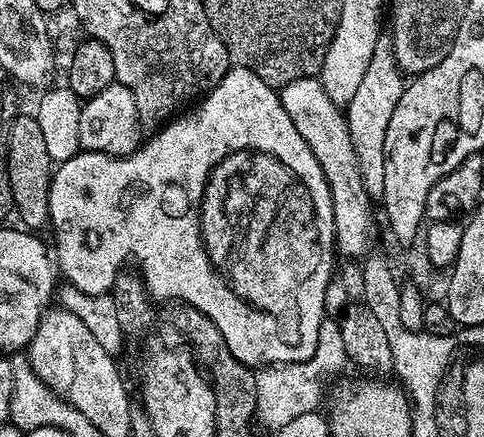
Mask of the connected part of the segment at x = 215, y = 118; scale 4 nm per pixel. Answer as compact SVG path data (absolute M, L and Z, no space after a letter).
M231 67L230 71L226 73L226 77L214 87L205 96L201 97L200 103L193 110L187 111L185 114L179 115L177 118L169 121L161 130L155 131L154 136L150 141L143 143L135 152L127 156L109 156L108 154L100 154L99 152L83 152L78 154L70 160L59 163L53 169L52 179L50 182L50 224L54 228L54 248L58 251L58 268L67 276L66 280L71 285L74 285L86 295L104 295L111 291L114 285L114 279L117 278L120 269L129 260L135 260L136 263L142 267L140 269L141 279L144 281L145 289L151 297L154 296L158 300L176 300L183 305L190 305L198 311L202 311L204 315L216 324L216 330L220 330L224 334L224 342L228 342L228 350L232 350L234 357L241 362L241 364L248 364L251 366L273 366L275 364L305 364L313 361L314 351L318 348L318 335L322 332L322 315L326 312L326 291L330 288L330 279L335 279L336 264L334 268L334 256L336 257L335 247L335 232L334 232L334 216L333 204L330 197L329 182L325 178L317 161L316 154L309 148L308 142L301 136L300 131L293 125L292 118L288 116L288 111L284 110L279 93L275 89L270 88L260 80L254 73L250 73L247 69Z

